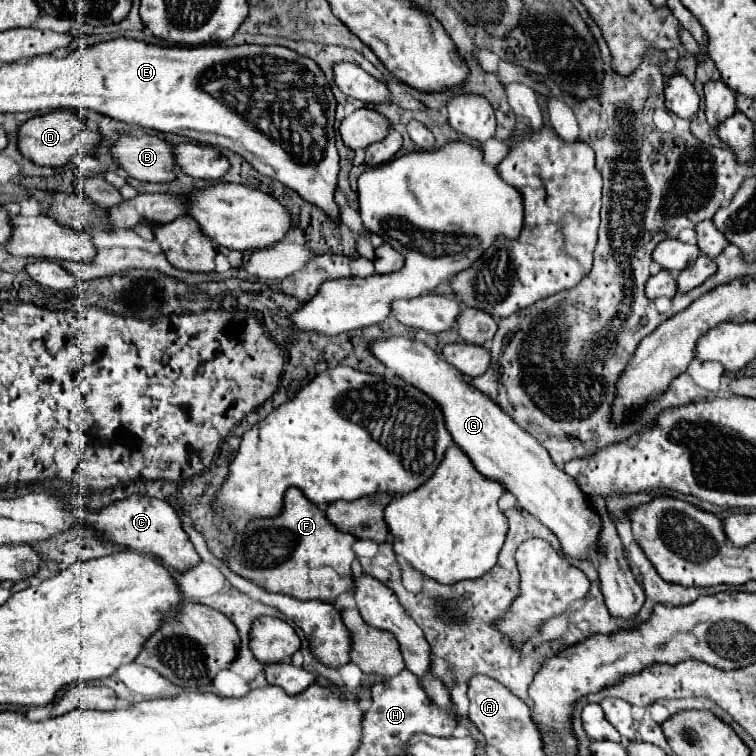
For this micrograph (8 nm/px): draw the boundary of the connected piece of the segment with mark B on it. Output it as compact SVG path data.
M123 135L113 147L113 157L127 175L139 181L171 183L179 175L173 145L155 135Z

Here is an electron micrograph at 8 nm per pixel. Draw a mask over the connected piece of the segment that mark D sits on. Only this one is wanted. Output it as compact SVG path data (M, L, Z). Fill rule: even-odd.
M51 111L39 117L29 119L27 123L21 125L19 129L19 151L45 167L63 167L65 163L73 161L73 157L81 153L93 155L101 141L101 135L97 131L91 131L81 117L77 117L71 111Z

